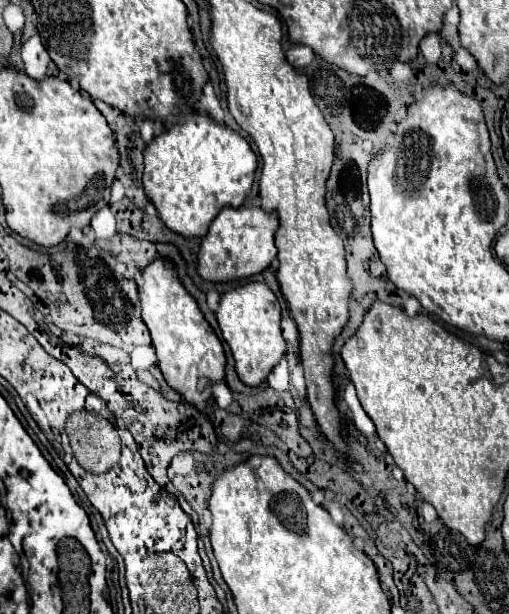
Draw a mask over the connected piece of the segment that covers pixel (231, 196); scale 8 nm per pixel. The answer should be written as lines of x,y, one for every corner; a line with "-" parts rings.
193,109
191,115
185,115
181,123
173,123
171,127
163,129
163,133
153,137
153,141
145,145
143,155
145,155
143,171
145,193
153,201
163,223
183,237
203,237
209,229
209,223
225,205
239,207
245,201
247,193
251,191
253,175
257,169
257,157
251,151
249,141
231,127
219,125
209,115
201,115
201,111
197,109

